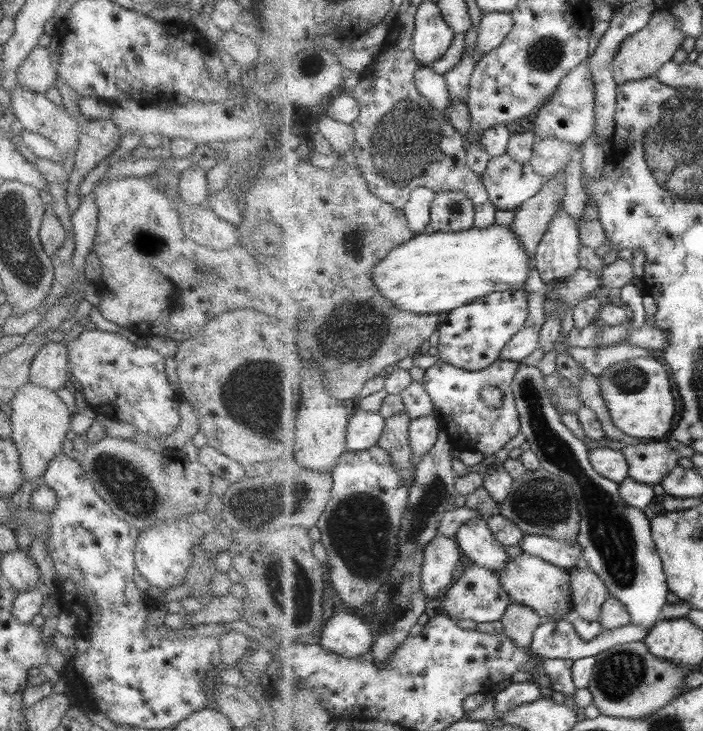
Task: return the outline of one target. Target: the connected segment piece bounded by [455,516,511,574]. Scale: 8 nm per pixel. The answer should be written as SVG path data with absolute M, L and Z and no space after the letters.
M485 516L473 517L463 525L457 533L456 541L468 563L485 566L498 574L504 565L511 560L505 552L504 544L499 542L493 531L489 528Z

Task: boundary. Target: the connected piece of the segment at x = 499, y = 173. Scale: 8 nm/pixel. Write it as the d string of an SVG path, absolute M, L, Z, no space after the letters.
M509 154L492 157L481 175L489 193L489 200L498 210L511 210L514 212L518 211L530 198L537 196L546 182L546 177L535 171L531 162L515 162L515 159L511 158Z

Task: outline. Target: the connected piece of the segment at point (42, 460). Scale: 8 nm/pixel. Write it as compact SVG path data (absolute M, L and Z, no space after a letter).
M23 383L15 390L10 402L11 442L18 451L18 462L23 482L35 482L44 473L45 468L55 454L61 452L61 443L70 429L72 413L57 397L54 390L49 390L35 383Z

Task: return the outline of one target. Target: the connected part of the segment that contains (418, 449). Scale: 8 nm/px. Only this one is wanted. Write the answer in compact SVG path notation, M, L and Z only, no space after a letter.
M434 414L413 419L410 425L410 446L415 455L425 457L438 442L441 432Z

